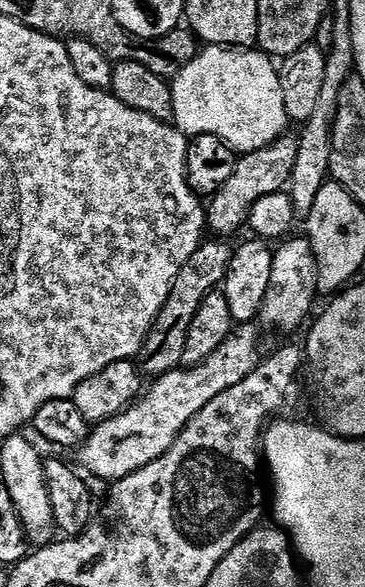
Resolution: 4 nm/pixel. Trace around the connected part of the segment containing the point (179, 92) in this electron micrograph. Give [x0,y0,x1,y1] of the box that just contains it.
[171,45,289,155]

